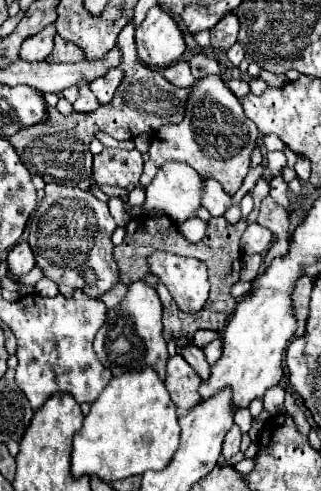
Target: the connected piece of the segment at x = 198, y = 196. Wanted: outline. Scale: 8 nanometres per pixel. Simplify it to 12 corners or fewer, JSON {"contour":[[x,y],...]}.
{"contour":[[168,161],[132,217],[164,211],[184,223],[202,207],[202,177]]}

